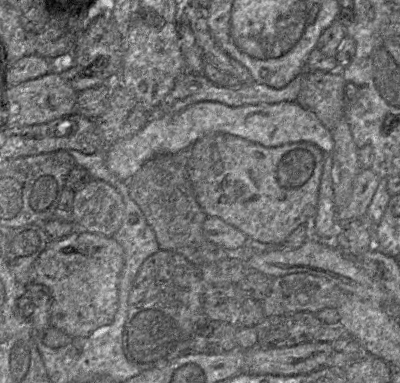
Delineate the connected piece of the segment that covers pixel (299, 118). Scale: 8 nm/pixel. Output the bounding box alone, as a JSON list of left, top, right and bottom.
[106,101,334,181]

